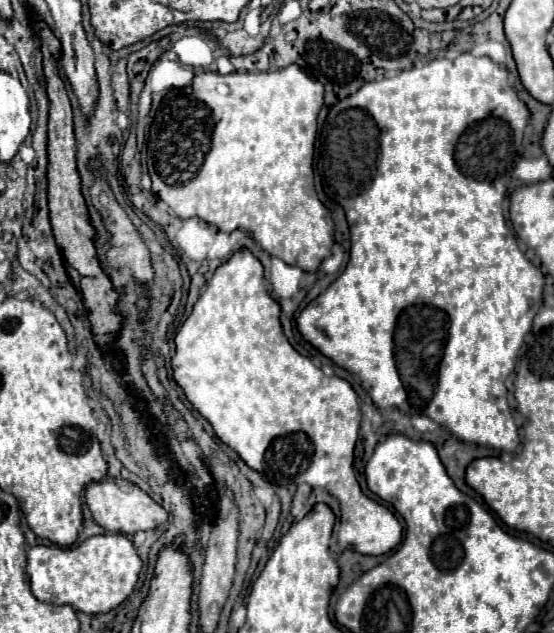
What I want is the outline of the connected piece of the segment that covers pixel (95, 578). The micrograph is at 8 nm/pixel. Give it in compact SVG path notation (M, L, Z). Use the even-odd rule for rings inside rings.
M100 534L84 540L80 546L34 546L28 550L26 574L32 592L40 602L68 604L84 614L106 614L122 604L134 590L142 560L132 544L122 534Z

